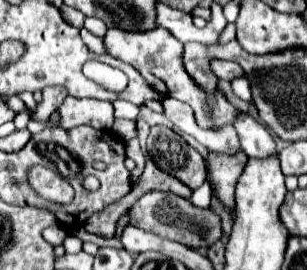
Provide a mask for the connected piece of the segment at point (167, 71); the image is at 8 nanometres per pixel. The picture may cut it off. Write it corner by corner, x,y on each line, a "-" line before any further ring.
108,28
104,44
112,56
132,64
156,92
160,92
162,96
172,96
176,100
188,102
194,108
200,128
214,128
214,126
220,128
224,124
232,124
236,108
228,104
228,100
222,96
220,90
216,92
216,100
210,106
206,104
206,94
190,80
190,76
182,66
182,42
176,40
164,28
154,28
152,32
124,32
120,28

